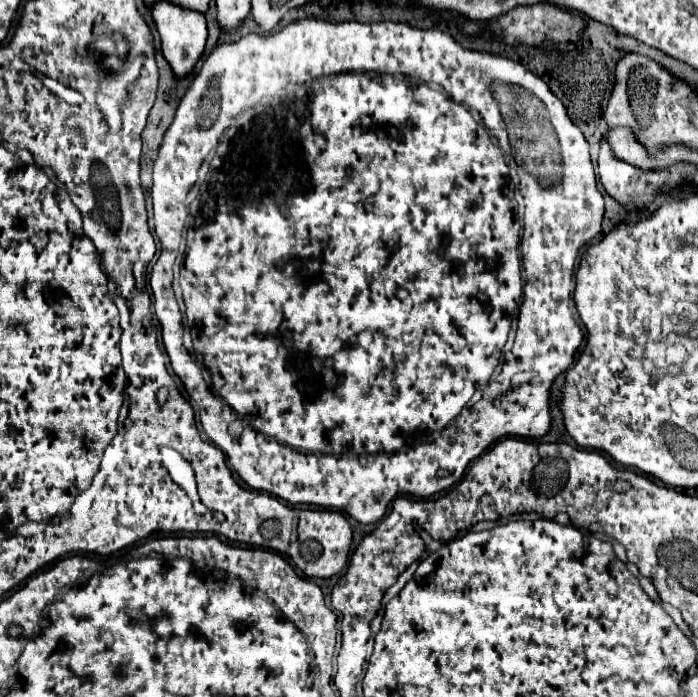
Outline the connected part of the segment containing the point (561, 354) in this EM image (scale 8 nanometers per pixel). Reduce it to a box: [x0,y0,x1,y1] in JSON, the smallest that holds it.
[149,20,605,524]

